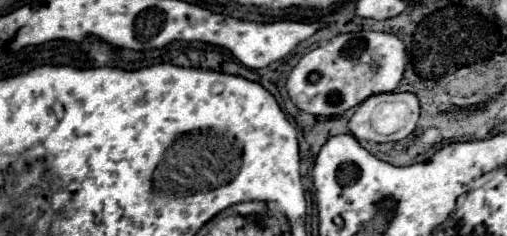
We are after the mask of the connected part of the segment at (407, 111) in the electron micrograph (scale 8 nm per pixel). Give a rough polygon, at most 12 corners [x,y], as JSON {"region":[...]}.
{"region":[[379,93],[349,119],[353,137],[407,137],[413,93]]}

